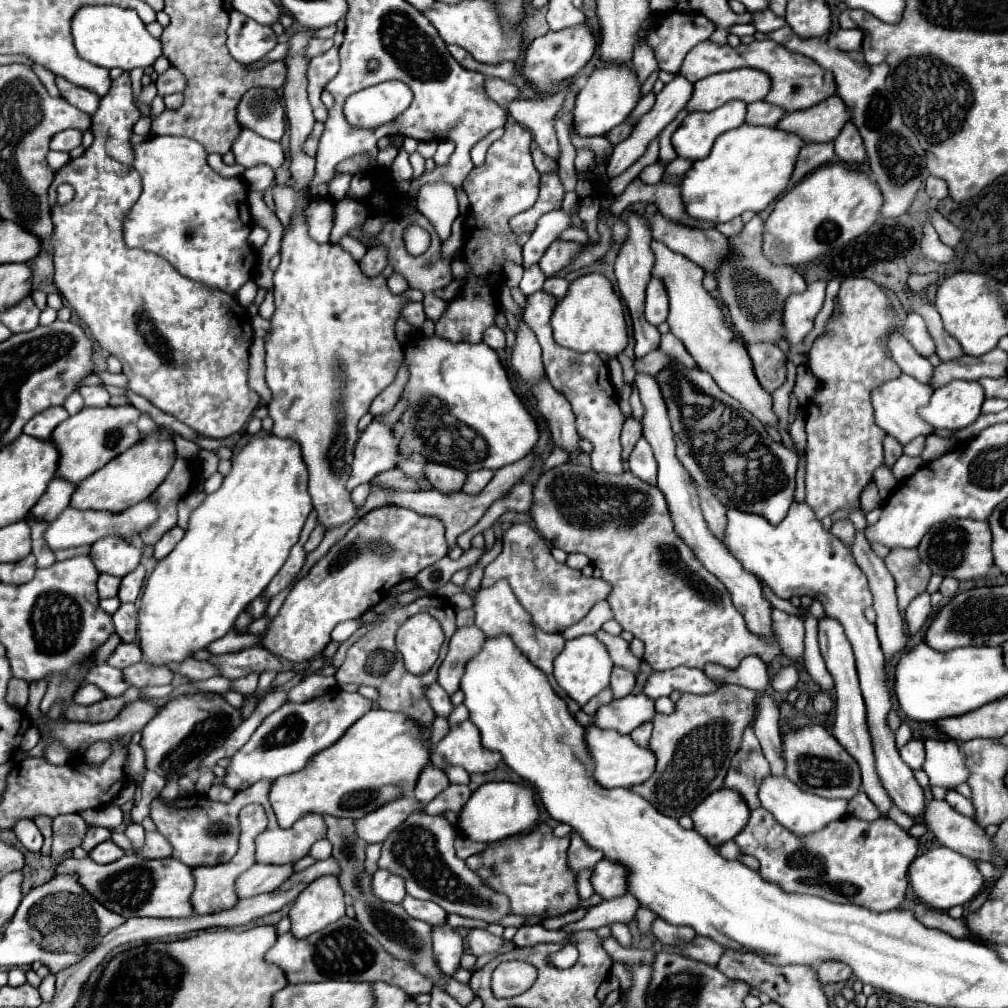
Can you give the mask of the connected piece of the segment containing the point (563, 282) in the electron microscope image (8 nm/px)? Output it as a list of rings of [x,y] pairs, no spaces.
[[[548,278],[544,282],[544,292],[552,294],[552,296],[556,296],[560,300],[560,298],[564,298],[568,294],[568,286],[570,286],[570,282],[566,278]]]

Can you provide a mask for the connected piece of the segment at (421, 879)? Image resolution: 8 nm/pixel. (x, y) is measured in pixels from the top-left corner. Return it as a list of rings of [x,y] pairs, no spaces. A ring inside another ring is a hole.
[[[410,814],[406,822],[392,830],[392,834],[382,842],[378,868],[400,874],[406,880],[406,892],[412,898],[432,900],[448,914],[480,918],[486,924],[496,924],[510,914],[508,898],[504,898],[504,894],[496,894],[490,886],[484,886],[482,878],[474,870],[468,870],[454,850],[454,838],[456,830],[442,814]]]

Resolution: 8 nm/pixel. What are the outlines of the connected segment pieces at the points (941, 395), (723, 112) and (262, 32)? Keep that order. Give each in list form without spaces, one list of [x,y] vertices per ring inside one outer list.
[[[952,380],[934,390],[928,406],[920,408],[920,418],[932,428],[960,430],[970,426],[984,404],[984,388],[978,382]]]
[[[732,100],[712,112],[692,112],[688,114],[678,130],[672,134],[672,146],[680,158],[700,160],[710,154],[714,140],[744,122],[746,104]]]
[[[230,10],[226,44],[234,60],[242,64],[252,64],[262,60],[278,44],[278,38],[272,28],[254,22],[238,10]]]

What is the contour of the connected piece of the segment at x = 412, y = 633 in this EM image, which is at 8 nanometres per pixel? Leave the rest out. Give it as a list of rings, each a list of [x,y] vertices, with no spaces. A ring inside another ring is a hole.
[[[419,613],[408,619],[396,632],[396,646],[404,656],[404,664],[412,674],[428,672],[438,660],[444,644],[440,624],[428,613]]]

